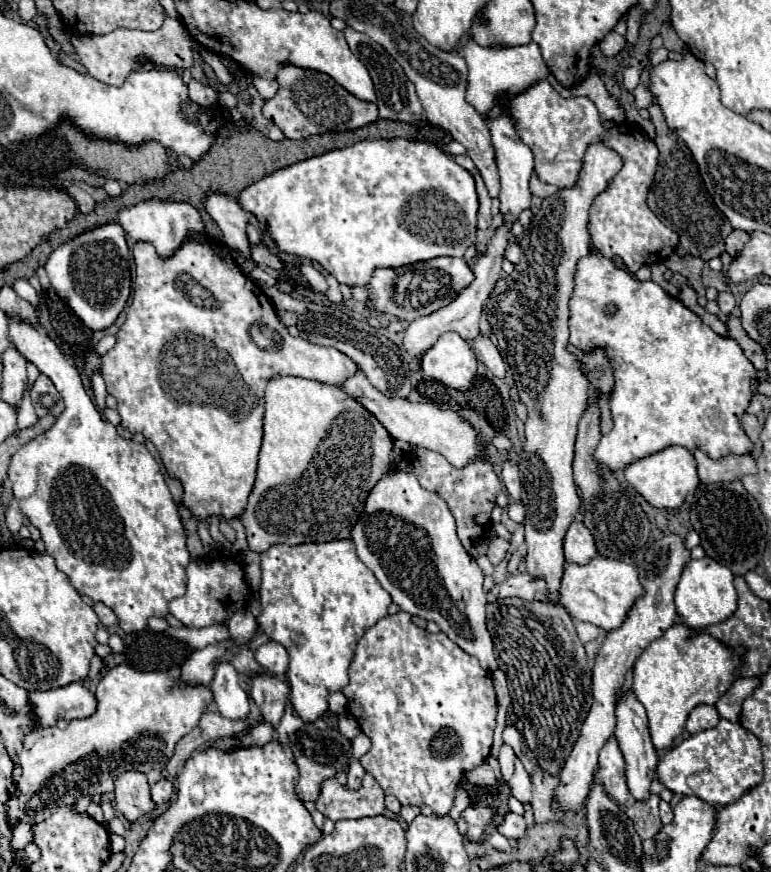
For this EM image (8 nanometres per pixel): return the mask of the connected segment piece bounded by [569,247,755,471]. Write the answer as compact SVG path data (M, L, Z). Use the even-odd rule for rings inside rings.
M595 247L577 261L575 287L569 299L569 343L585 353L603 349L613 367L615 383L609 407L615 425L601 437L601 445L595 449L595 459L609 467L609 471L625 469L629 463L671 445L681 445L689 451L701 449L711 459L753 451L753 443L741 427L741 417L751 401L755 367L743 355L739 343L729 337L719 337L677 297L671 297L659 285L641 285L629 271L615 267L611 259L599 255ZM609 305L615 305L613 313L609 313Z

